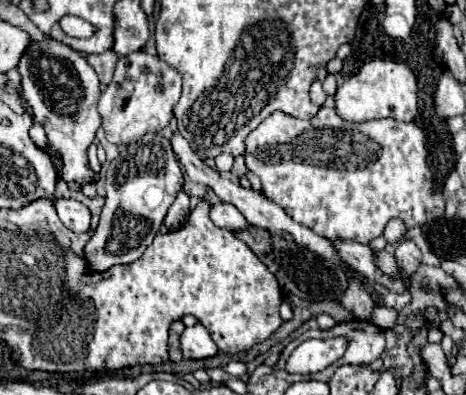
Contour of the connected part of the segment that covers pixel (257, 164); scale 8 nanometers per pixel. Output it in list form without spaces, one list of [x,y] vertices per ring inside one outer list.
[[[320,107],[318,115],[300,121],[284,113],[272,113],[246,137],[246,167],[262,181],[262,193],[276,201],[296,223],[310,227],[326,239],[350,239],[368,245],[380,237],[386,223],[400,217],[406,227],[416,227],[440,219],[446,209],[442,191],[434,189],[434,175],[426,163],[426,139],[418,125],[396,119],[376,119],[362,123],[342,121],[334,109]]]

